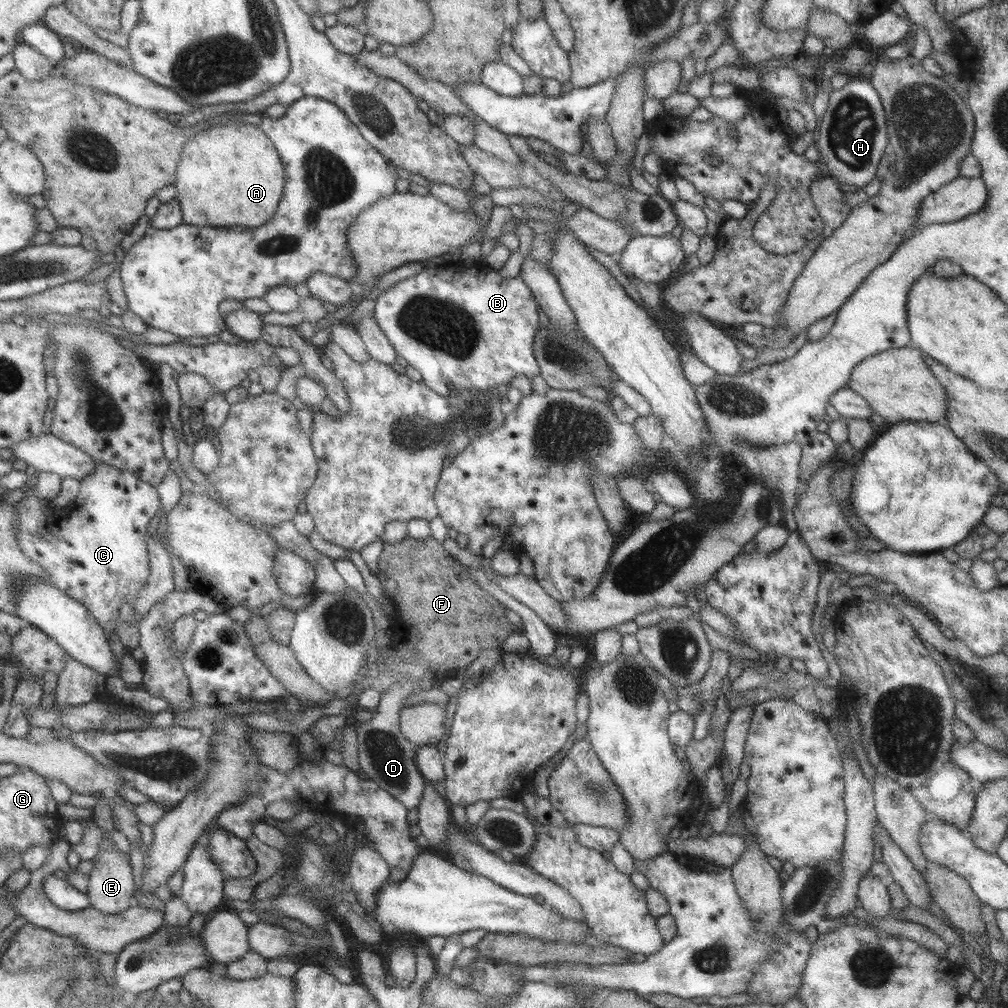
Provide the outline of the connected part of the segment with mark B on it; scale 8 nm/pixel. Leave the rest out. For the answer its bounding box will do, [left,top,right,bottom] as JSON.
[372,265,540,396]

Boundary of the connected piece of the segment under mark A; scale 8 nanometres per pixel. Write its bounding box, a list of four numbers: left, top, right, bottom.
[174,121,283,230]

